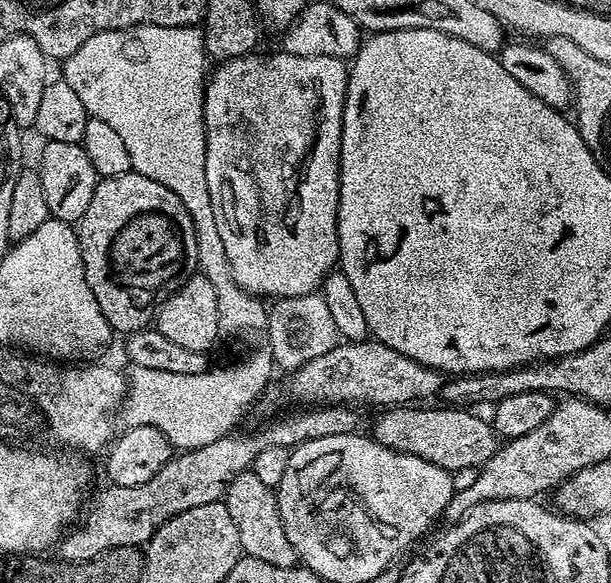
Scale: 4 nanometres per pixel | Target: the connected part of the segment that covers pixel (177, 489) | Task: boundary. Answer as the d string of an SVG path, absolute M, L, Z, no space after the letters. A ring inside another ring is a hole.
M310 405L305 409L294 409L291 415L282 415L279 419L271 421L267 427L262 427L259 431L254 431L251 435L238 435L231 433L212 441L212 445L204 445L200 449L183 451L175 454L163 465L160 473L152 477L152 481L144 481L144 485L135 487L107 486L107 491L102 492L98 500L94 503L94 508L90 511L90 516L86 519L86 524L79 531L71 530L62 539L60 544L60 555L63 559L69 559L71 563L79 563L85 559L96 557L104 553L109 547L137 547L149 543L150 539L172 517L186 512L188 509L196 509L196 505L208 505L219 502L225 496L228 485L240 473L251 470L256 461L256 456L269 447L299 447L304 441L312 441L316 437L332 437L333 435L349 435L357 432L358 415L357 410L346 405Z

